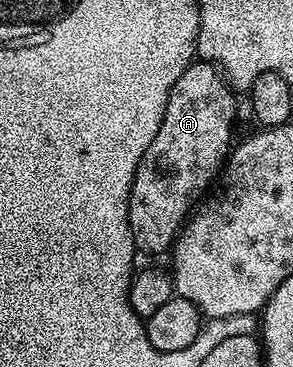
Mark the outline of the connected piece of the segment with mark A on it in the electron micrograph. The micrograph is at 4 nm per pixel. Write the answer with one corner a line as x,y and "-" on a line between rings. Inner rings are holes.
195,60
180,75
180,79
176,79
168,95
168,107
164,111
164,119
158,125
156,139
148,143
148,151
144,151
136,167
130,192
128,219
134,247
139,254
162,253
165,249
167,252
173,246
192,210
199,204
200,198
215,184
232,148
230,136
234,133
234,116
238,113
238,105
234,102
234,97
236,97
235,90
230,88
218,66
208,61

